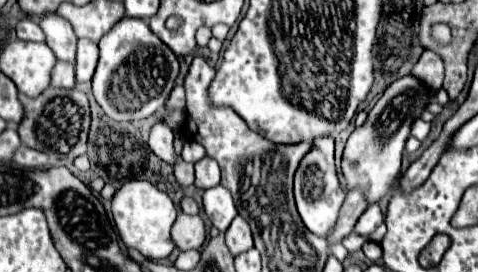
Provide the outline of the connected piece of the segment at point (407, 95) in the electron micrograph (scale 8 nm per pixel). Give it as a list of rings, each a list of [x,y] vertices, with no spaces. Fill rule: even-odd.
[[[413,74],[395,80],[383,92],[383,96],[371,108],[365,124],[361,128],[355,128],[347,140],[341,172],[347,178],[349,190],[357,186],[363,188],[369,202],[379,202],[385,196],[391,182],[399,176],[405,142],[411,136],[411,124],[415,122],[415,118],[421,118],[433,98],[435,94],[425,86],[425,82],[419,82],[419,78],[415,78]]]

